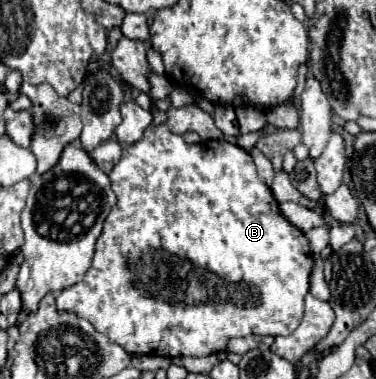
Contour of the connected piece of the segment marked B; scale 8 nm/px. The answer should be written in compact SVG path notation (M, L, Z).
M164 123L150 125L144 131L144 137L132 145L122 147L122 157L108 173L112 191L118 201L112 207L110 215L104 221L102 235L96 241L92 267L86 271L84 279L56 295L56 307L60 311L74 311L78 317L88 319L100 333L104 333L112 343L124 347L126 353L138 355L160 355L160 357L208 357L212 353L226 351L228 339L232 337L248 337L248 335L290 335L302 321L304 315L304 297L310 289L310 269L312 269L312 253L308 247L308 239L300 229L290 225L278 211L278 201L272 191L262 183L252 163L252 157L242 147L228 141L202 141L196 145L188 145L180 135L174 135Z

